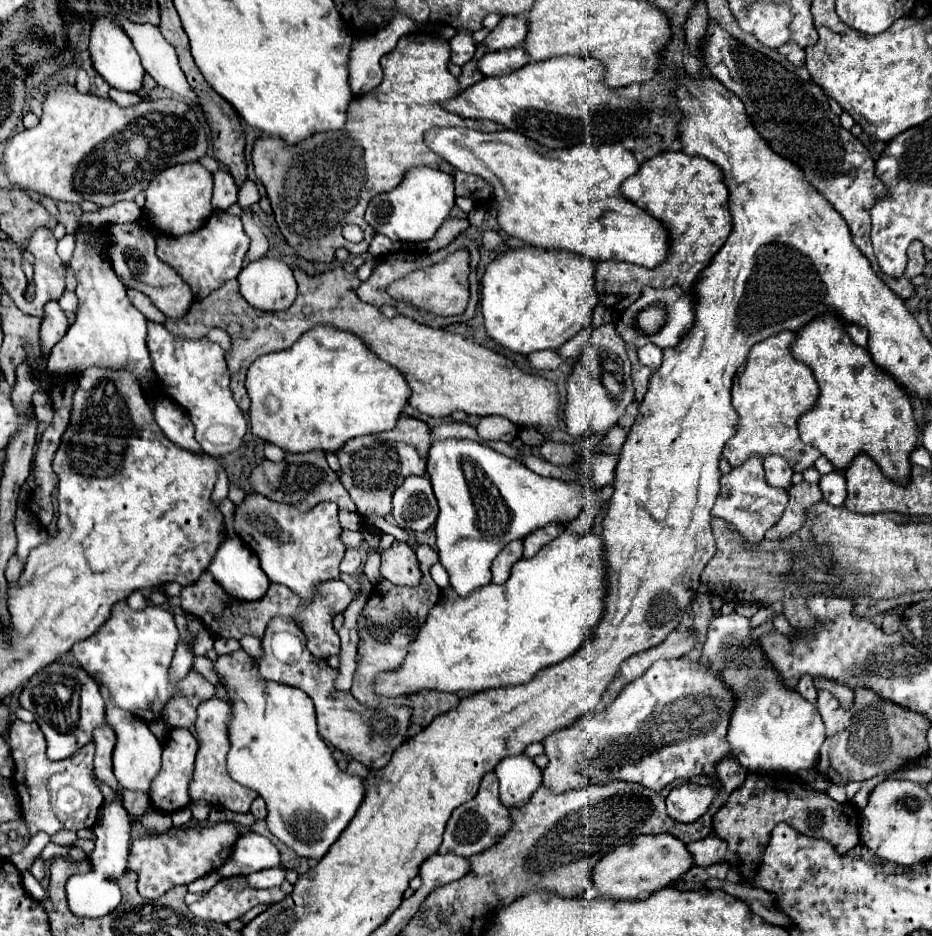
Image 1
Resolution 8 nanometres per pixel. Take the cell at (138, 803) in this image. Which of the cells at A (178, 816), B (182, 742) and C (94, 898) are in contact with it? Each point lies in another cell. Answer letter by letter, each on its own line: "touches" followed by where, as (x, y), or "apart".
A: apart
B: touches (150, 799)
C: touches (123, 804)

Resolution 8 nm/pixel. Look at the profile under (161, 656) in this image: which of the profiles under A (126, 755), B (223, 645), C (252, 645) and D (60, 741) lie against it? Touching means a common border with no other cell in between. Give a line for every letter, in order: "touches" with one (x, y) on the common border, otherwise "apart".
A: touches (128, 711)
B: apart
C: apart
D: touches (86, 671)

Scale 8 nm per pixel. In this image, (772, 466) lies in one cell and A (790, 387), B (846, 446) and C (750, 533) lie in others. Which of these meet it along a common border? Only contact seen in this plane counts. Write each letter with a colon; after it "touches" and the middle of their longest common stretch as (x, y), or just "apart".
A: touches (783, 459)
B: apart
C: touches (767, 482)

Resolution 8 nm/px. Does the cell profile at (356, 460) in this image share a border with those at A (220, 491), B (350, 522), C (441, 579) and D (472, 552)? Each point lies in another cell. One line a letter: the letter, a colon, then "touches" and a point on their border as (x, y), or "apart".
A: apart
B: touches (360, 514)
C: apart
D: touches (427, 457)

